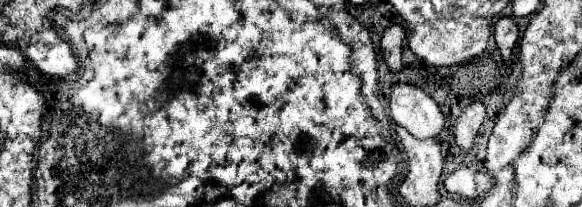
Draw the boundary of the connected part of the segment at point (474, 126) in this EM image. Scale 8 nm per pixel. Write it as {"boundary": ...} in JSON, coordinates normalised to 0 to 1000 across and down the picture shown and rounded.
{"boundary":[[[825,483],[804,502],[804,512],[794,531],[794,551],[790,551],[787,589],[784,589],[784,618],[780,618],[780,667],[784,667],[784,696],[787,696],[797,734],[804,734],[804,725],[811,715],[811,686],[814,686],[814,667],[818,667],[818,647],[821,647],[825,599],[832,589],[832,560],[835,560],[832,502],[828,502]]]}

